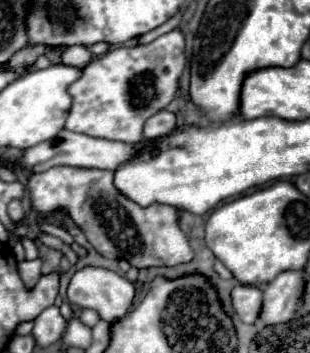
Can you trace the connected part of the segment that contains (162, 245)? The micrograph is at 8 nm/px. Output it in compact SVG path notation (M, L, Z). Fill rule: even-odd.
M55 166L47 172L31 174L29 192L31 206L39 214L67 208L93 248L105 258L123 258L135 268L177 266L193 260L193 250L187 242L187 236L177 224L177 208L163 204L141 208L119 194L119 190L113 186L113 170Z

